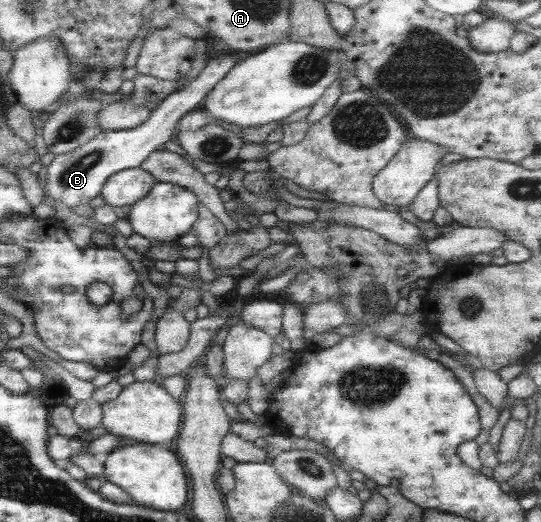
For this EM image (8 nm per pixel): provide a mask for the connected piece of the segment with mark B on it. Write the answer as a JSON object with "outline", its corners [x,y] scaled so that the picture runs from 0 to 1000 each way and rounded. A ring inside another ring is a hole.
{"outline":[[[425,102],[394,103],[375,140],[370,140],[348,165],[323,174],[299,197],[294,197],[292,205],[279,213],[270,234],[233,249],[189,249],[166,270],[142,282],[140,287],[102,297],[89,316],[85,351],[79,358],[79,370],[87,383],[104,381],[115,389],[113,393],[122,393],[131,402],[140,393],[155,393],[155,389],[165,389],[181,377],[192,360],[192,351],[211,331],[251,320],[259,322],[262,308],[277,293],[285,293],[296,285],[299,276],[322,262],[329,251],[327,238],[340,220],[372,207],[388,174],[429,136],[440,117],[434,105],[425,105]]]}

